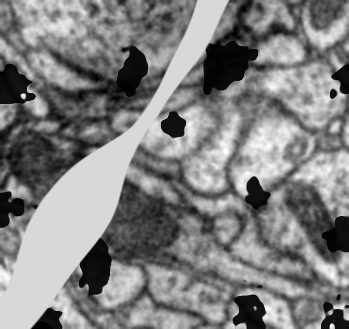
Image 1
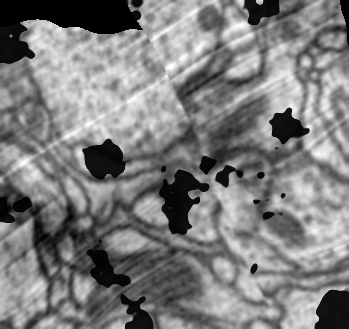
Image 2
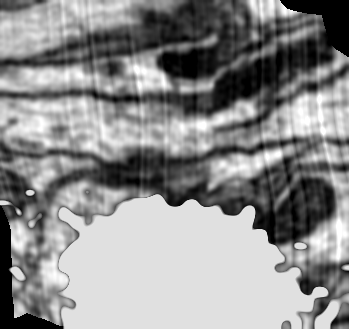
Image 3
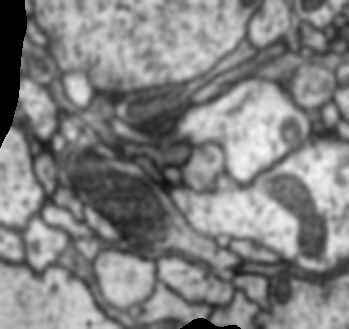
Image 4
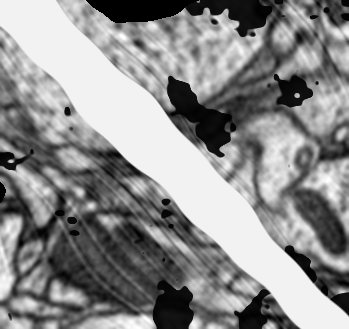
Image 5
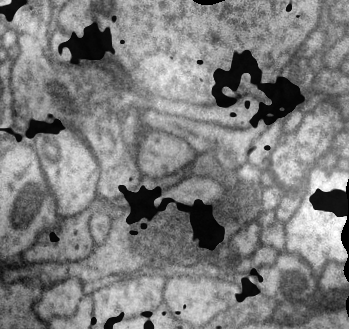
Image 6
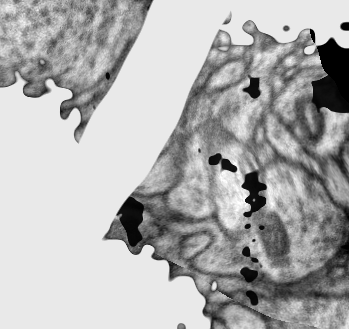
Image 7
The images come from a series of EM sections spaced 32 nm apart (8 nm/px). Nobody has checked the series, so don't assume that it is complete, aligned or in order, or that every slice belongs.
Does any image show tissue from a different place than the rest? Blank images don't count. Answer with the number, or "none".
3

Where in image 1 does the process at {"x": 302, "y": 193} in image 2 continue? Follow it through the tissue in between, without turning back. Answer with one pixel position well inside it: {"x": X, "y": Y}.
{"x": 333, "y": 211}

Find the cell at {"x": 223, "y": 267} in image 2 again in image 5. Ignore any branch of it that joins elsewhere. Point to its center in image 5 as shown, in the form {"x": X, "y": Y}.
{"x": 225, "y": 276}

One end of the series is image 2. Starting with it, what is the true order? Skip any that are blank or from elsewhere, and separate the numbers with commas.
2, 6, 7, 1, 5, 4

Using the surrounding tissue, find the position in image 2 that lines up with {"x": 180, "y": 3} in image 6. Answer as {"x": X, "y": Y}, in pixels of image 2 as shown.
{"x": 147, "y": 52}

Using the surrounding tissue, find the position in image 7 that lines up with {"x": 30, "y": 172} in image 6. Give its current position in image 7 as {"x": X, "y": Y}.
{"x": 274, "y": 204}

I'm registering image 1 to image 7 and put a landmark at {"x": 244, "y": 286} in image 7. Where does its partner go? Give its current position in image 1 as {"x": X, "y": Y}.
{"x": 308, "y": 293}

